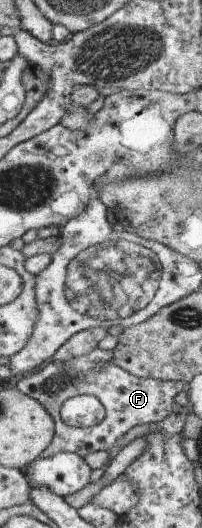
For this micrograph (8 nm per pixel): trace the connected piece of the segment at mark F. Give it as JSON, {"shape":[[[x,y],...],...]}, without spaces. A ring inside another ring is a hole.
{"shape":[[[96,347],[87,355],[74,357],[66,360],[66,362],[51,360],[42,370],[36,369],[36,372],[24,376],[22,380],[17,382],[16,387],[21,393],[31,396],[34,400],[40,402],[53,418],[55,424],[54,438],[48,445],[48,448],[39,456],[40,459],[45,459],[61,452],[76,453],[81,457],[85,457],[96,451],[109,452],[110,448],[112,448],[128,430],[132,430],[137,424],[138,426],[142,426],[142,424],[150,424],[151,422],[164,420],[164,418],[172,412],[172,408],[174,408],[174,396],[184,388],[184,383],[182,381],[163,381],[160,379],[134,376],[124,369],[121,369],[120,366],[113,362],[113,350],[105,350]],[[78,395],[94,395],[98,398],[105,408],[105,415],[102,422],[99,422],[96,426],[88,426],[88,428],[82,429],[80,427],[71,427],[62,420],[62,405],[68,399],[77,397]]]}

